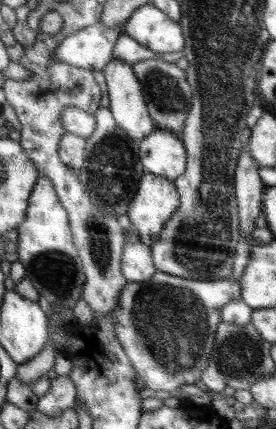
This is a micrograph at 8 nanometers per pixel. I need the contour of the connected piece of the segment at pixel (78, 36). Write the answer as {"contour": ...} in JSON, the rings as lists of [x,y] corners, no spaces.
{"contour":[[[101,22],[94,23],[68,35],[54,49],[54,57],[79,68],[102,72],[112,59],[113,46],[122,34]]]}

